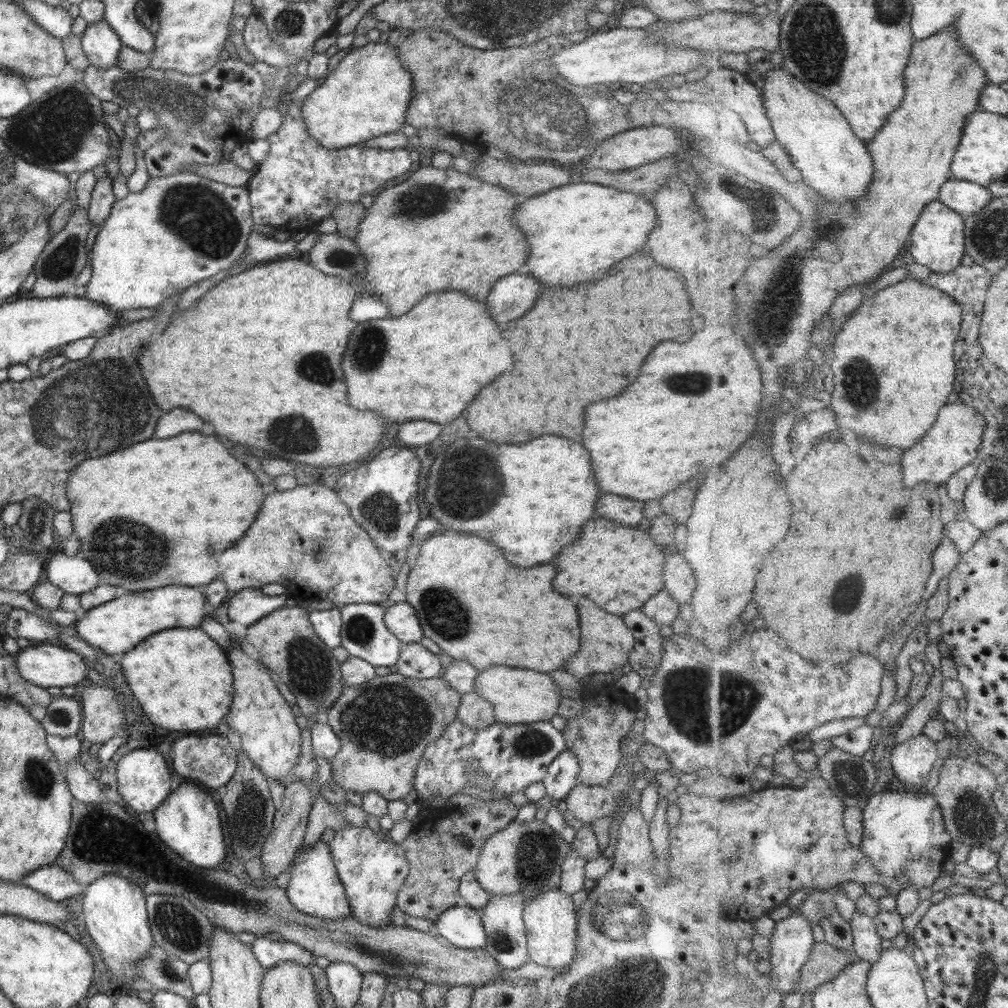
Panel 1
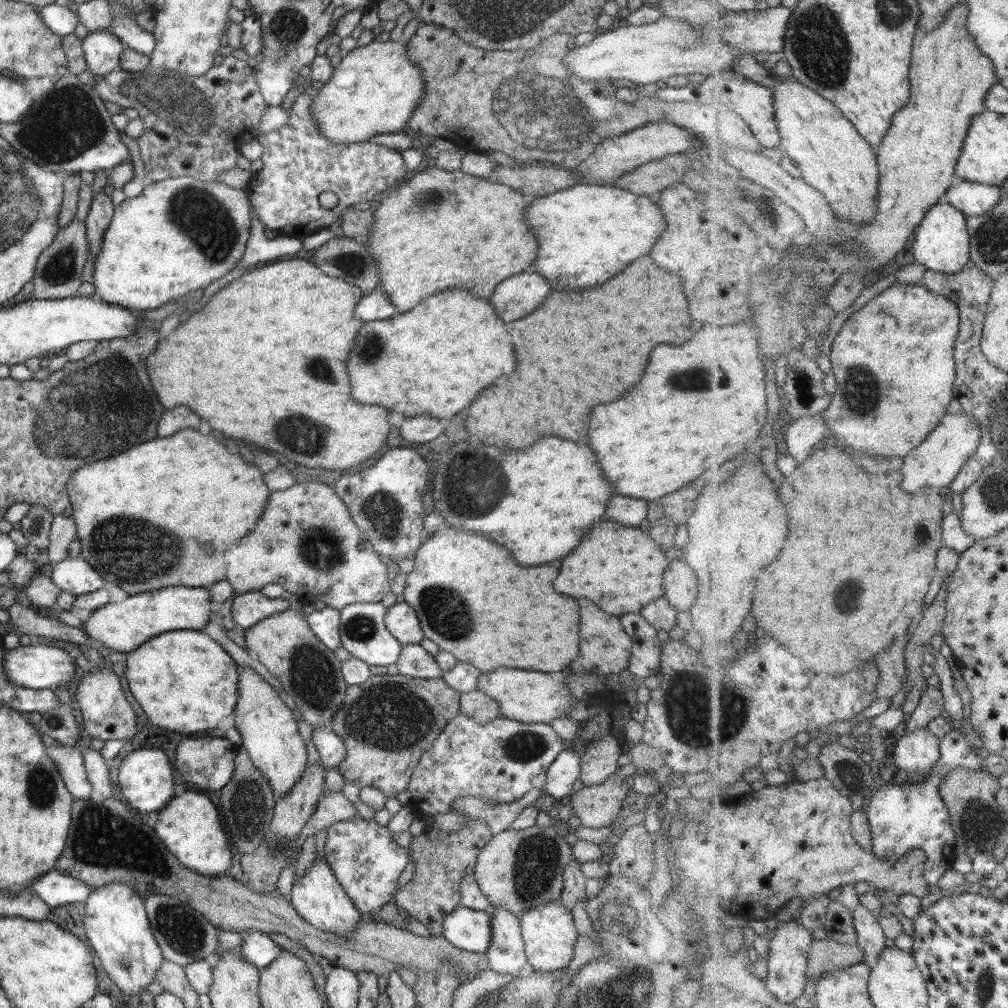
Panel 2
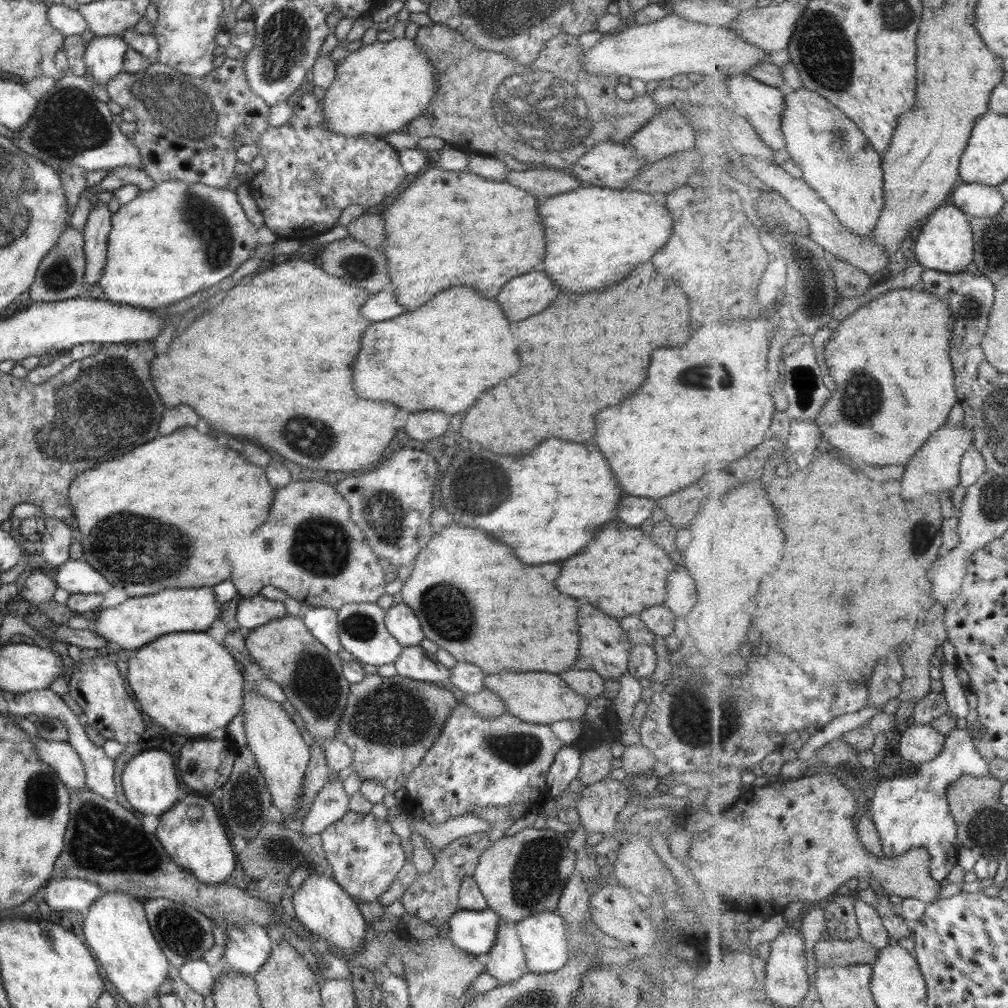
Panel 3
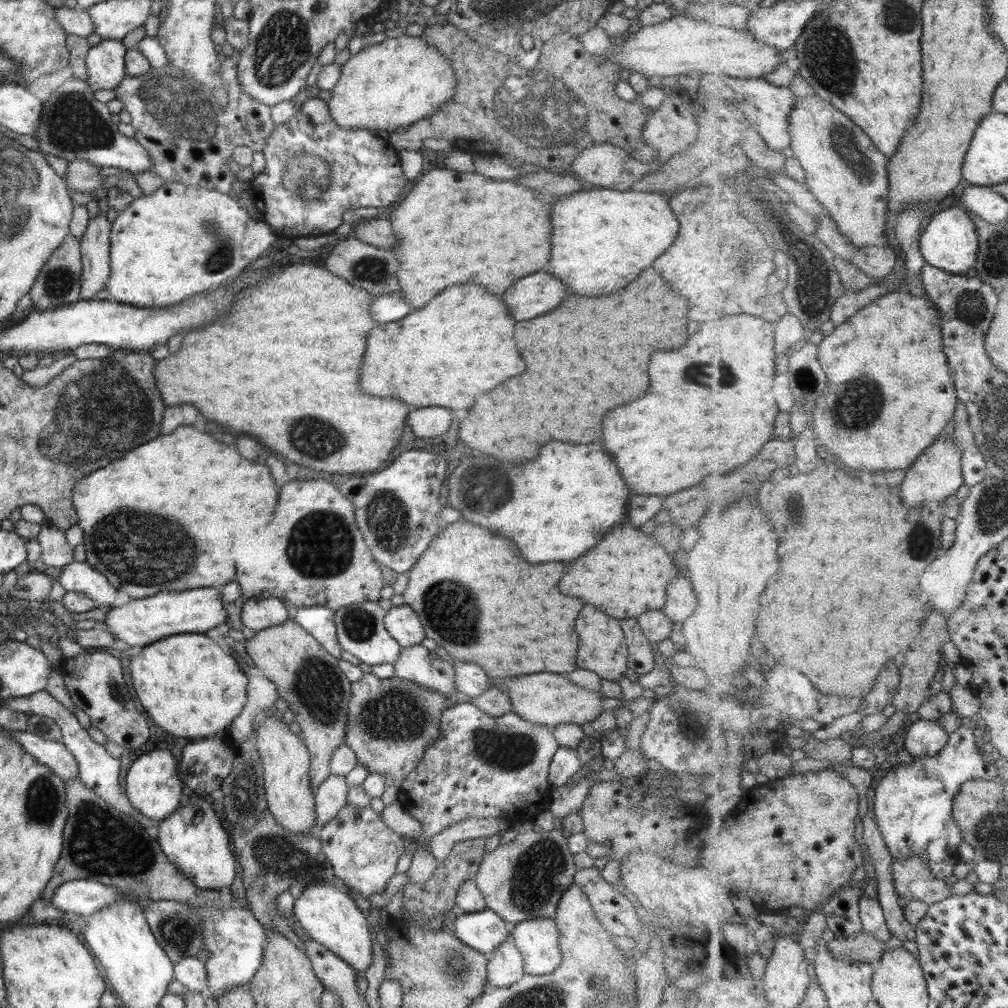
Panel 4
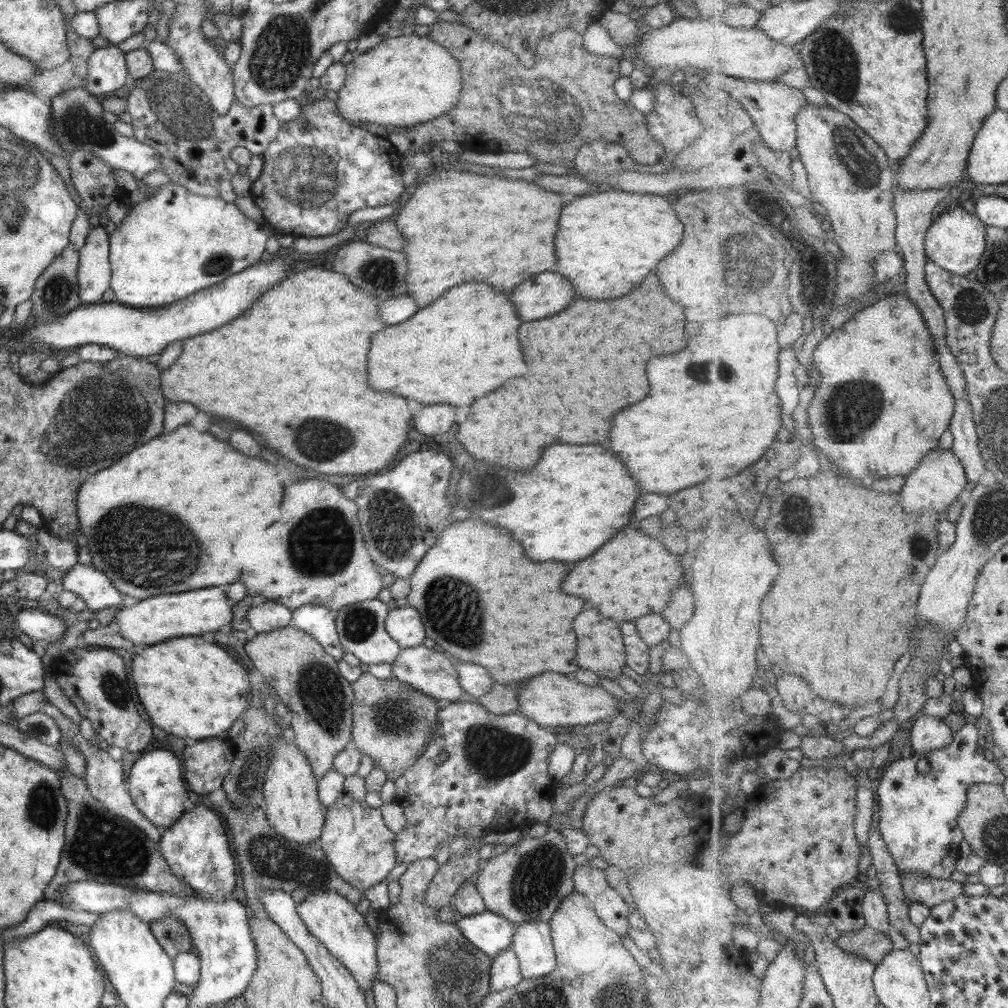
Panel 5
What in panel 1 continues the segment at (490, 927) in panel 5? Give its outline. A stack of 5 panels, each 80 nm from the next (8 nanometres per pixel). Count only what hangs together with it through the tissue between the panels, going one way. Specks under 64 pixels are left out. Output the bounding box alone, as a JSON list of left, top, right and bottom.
[432,905,486,949]

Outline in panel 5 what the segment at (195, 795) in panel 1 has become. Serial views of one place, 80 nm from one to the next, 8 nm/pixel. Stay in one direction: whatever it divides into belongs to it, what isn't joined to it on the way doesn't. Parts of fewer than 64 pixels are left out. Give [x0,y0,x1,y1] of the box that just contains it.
[158,803,236,898]

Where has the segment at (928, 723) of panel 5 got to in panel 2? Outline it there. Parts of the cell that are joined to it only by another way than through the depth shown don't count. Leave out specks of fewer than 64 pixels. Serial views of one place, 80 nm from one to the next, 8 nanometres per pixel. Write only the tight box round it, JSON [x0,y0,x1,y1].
[894,729,942,779]

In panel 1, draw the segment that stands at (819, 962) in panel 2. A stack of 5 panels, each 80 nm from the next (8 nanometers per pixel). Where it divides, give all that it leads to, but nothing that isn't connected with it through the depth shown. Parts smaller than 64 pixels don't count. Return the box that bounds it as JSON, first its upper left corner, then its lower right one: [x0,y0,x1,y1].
[796,940,856,993]

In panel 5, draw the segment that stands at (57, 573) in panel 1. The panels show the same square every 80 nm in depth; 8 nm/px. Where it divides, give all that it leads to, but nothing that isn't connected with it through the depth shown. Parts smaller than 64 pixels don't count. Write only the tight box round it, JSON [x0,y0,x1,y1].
[60,563,120,610]

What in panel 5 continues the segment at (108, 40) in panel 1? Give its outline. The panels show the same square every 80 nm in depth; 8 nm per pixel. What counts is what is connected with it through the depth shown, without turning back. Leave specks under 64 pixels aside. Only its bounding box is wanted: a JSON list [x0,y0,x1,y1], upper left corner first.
[84,43,128,96]

